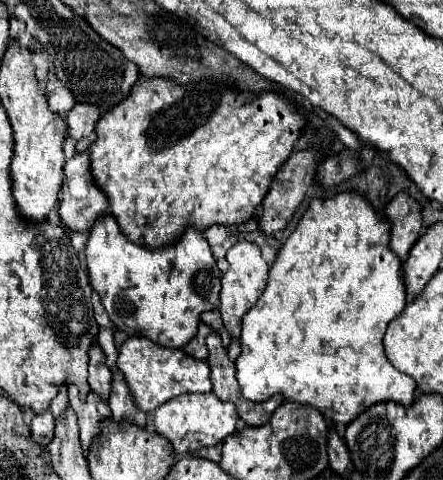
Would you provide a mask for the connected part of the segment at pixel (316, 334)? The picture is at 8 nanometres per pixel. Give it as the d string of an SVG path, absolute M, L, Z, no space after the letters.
M339 193L333 199L321 201L321 199L313 199L309 209L305 211L305 215L301 217L297 229L289 235L289 239L285 241L285 245L279 249L277 259L269 271L269 279L267 279L267 287L261 295L261 299L243 315L243 323L241 323L241 355L235 361L237 367L237 381L241 387L241 393L247 401L265 401L271 395L283 395L289 401L297 401L301 405L309 405L313 409L317 409L327 421L331 423L341 423L341 425L349 425L351 421L355 421L365 409L369 409L371 405L377 403L385 403L385 401L395 401L403 407L409 407L413 403L413 393L415 393L415 381L397 371L385 357L383 353L383 335L387 325L397 319L403 313L403 307L407 305L407 293L403 291L403 283L399 283L399 271L401 271L401 263L399 259L395 259L395 253L389 251L387 247L389 235L387 235L387 223L383 223L381 219L377 219L375 211L371 209L369 201L359 195L359 193Z

